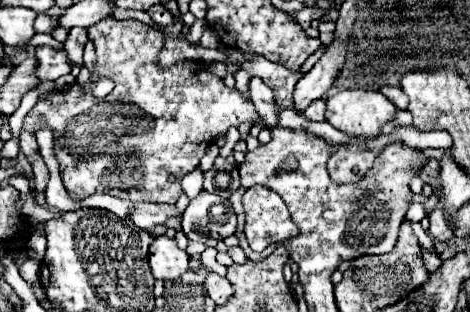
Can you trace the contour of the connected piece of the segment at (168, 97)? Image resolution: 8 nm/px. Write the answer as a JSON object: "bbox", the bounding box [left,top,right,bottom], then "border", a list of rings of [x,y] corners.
{"bbox":[24,18,262,204],"border":[[[104,18],[88,28],[88,36],[94,42],[98,56],[96,72],[112,78],[116,84],[114,90],[106,98],[92,98],[90,86],[86,96],[82,96],[82,90],[74,86],[66,94],[52,94],[38,102],[24,120],[24,128],[30,132],[36,132],[42,128],[42,124],[48,124],[54,130],[54,152],[60,164],[64,186],[74,200],[82,200],[100,192],[132,202],[176,204],[182,194],[180,178],[198,168],[200,158],[214,136],[226,134],[230,126],[238,126],[242,122],[258,124],[262,120],[252,102],[248,102],[236,88],[228,88],[208,68],[200,66],[202,62],[180,60],[162,70],[158,66],[158,52],[162,50],[166,38],[162,32],[138,20]]]}

